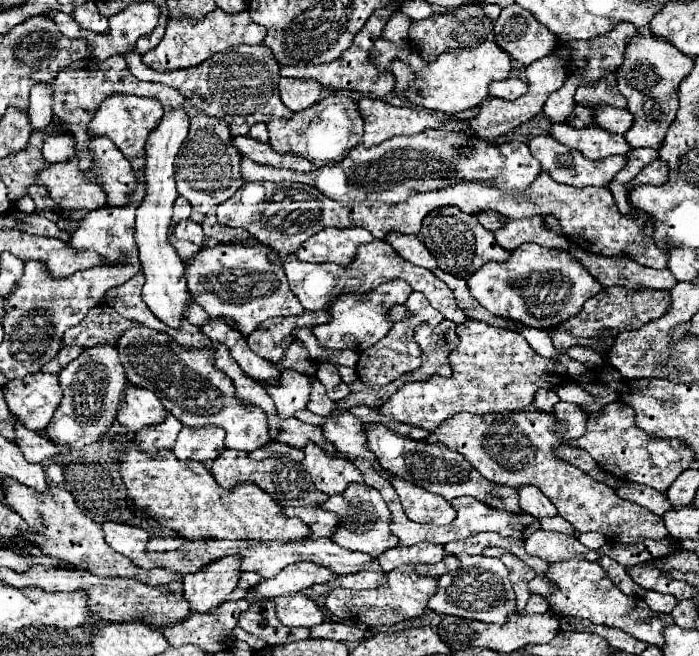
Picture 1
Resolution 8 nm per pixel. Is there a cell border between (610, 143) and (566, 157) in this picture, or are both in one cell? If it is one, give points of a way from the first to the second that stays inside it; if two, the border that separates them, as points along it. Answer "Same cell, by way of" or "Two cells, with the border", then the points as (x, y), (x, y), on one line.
Two cells, with the border (551, 135), (568, 148), (581, 152), (582, 156), (585, 156), (588, 160), (600, 161), (610, 156), (625, 156)

